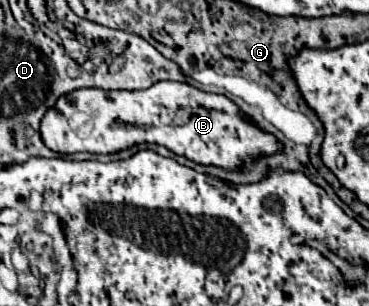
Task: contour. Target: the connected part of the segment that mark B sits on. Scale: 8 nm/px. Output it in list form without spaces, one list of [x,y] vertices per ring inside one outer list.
[[[159,81],[143,91],[75,89],[61,95],[55,107],[45,113],[39,133],[45,147],[61,155],[77,151],[105,155],[137,143],[159,143],[195,163],[217,165],[229,171],[237,169],[245,157],[277,153],[281,149],[273,135],[249,125],[241,109],[225,95],[205,93],[179,81]]]

